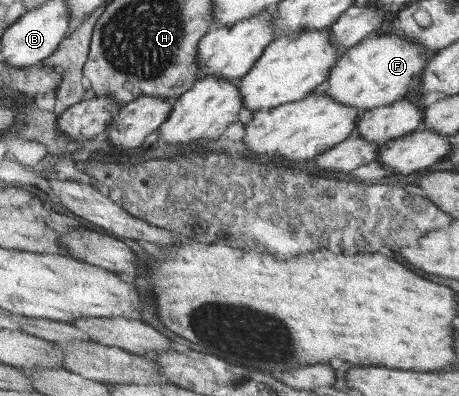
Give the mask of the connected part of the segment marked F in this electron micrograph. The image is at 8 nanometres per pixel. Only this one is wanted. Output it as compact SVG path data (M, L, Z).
M381 34L358 42L343 52L331 70L326 88L320 86L317 94L331 96L332 100L366 111L393 104L409 90L420 84L421 70L432 56L430 52L411 40L395 34Z

